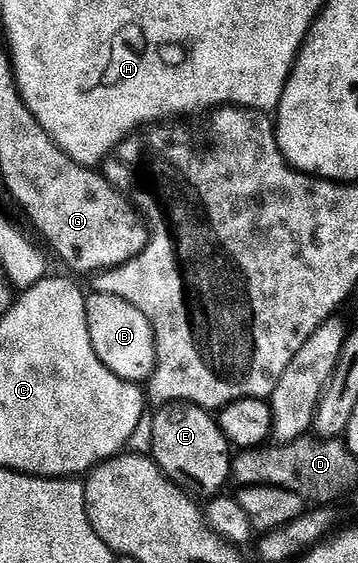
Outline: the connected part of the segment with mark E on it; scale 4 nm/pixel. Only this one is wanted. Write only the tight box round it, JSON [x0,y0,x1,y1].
[151,403,233,497]

